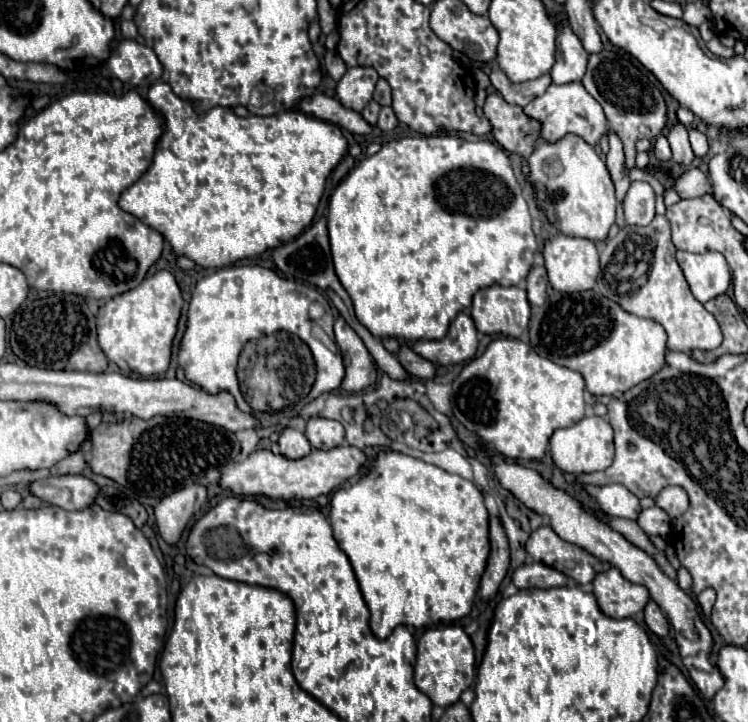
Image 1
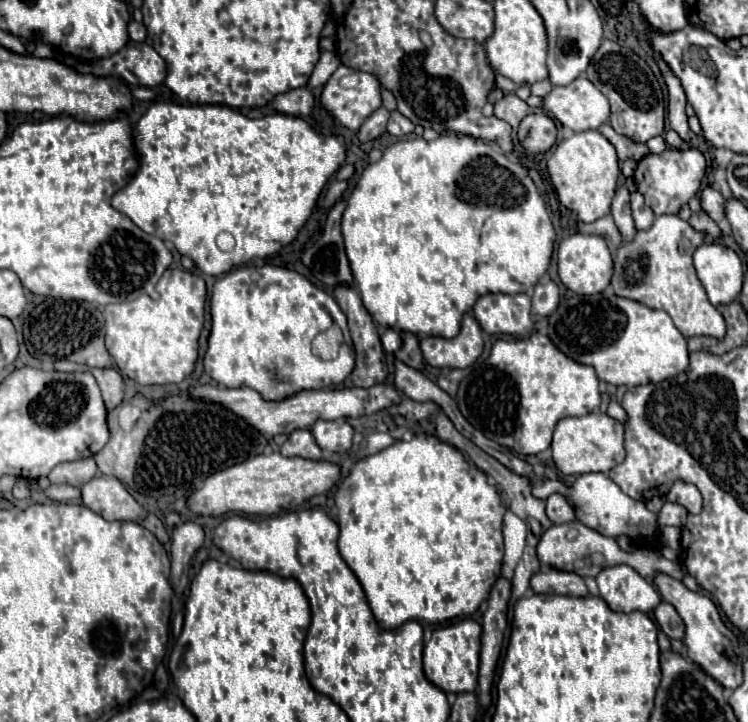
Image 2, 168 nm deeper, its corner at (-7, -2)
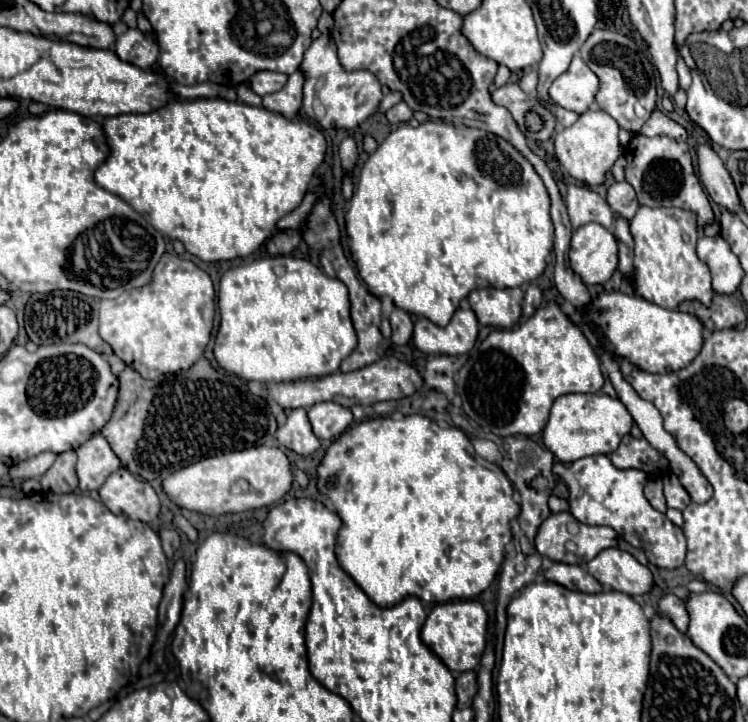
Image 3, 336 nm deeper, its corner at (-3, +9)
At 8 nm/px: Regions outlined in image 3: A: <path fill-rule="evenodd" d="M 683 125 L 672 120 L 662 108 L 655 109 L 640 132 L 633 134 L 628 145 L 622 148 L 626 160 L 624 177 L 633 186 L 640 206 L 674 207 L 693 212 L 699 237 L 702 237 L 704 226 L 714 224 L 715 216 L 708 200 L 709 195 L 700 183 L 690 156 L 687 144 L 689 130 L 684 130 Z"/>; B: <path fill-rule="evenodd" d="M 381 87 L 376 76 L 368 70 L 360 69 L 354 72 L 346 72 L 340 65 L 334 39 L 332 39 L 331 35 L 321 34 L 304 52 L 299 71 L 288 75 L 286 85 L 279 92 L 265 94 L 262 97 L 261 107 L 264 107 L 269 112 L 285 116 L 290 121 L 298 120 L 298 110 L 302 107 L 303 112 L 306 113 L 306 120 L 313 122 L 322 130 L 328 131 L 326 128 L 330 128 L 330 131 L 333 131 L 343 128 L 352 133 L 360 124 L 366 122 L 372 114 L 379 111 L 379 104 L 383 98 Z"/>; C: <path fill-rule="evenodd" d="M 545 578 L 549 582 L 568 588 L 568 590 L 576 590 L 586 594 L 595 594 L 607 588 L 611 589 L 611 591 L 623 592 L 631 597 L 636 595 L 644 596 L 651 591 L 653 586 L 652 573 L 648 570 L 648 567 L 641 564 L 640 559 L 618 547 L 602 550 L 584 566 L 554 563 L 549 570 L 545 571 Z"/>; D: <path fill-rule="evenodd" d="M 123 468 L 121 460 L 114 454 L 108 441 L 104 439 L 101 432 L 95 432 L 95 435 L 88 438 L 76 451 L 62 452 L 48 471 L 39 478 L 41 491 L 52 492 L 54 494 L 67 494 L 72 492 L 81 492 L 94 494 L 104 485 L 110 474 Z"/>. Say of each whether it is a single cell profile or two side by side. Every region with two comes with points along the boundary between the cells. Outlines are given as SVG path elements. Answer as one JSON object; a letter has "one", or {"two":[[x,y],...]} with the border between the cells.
{"A":{"two":[[638,133],[649,136],[667,135],[672,139],[686,142]]},"B":{"two":[[299,70],[304,78],[301,106]]},"C":{"two":[[584,566],[594,577],[604,587]]},"D":{"two":[[76,451],[76,478],[79,491]]}}

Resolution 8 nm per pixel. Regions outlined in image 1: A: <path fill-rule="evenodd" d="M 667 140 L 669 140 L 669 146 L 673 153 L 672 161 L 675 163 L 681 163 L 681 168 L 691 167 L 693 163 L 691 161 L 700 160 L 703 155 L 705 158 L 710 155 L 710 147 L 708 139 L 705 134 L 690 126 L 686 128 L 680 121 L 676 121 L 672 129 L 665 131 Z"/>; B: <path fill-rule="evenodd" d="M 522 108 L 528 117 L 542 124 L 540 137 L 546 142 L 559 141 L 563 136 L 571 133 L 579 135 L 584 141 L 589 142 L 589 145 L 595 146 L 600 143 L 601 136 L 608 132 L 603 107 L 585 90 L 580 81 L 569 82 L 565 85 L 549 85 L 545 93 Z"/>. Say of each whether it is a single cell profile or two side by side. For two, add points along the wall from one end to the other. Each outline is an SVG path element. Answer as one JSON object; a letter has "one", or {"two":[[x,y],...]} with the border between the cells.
{"A":{"two":[[688,128],[687,137],[697,159]]},"B":"one"}

